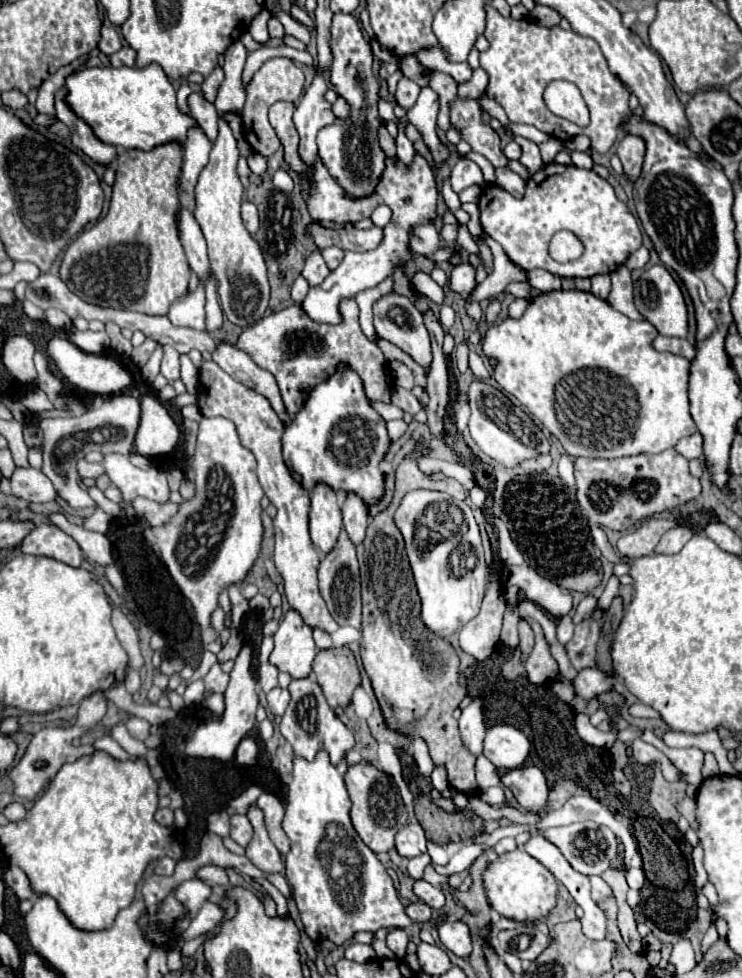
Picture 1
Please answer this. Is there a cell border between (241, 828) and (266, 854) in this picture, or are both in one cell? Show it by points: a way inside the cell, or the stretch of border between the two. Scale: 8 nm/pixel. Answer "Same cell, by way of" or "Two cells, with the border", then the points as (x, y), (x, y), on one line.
Two cells, with the border (245, 849), (250, 845), (254, 835), (254, 827), (246, 815)

